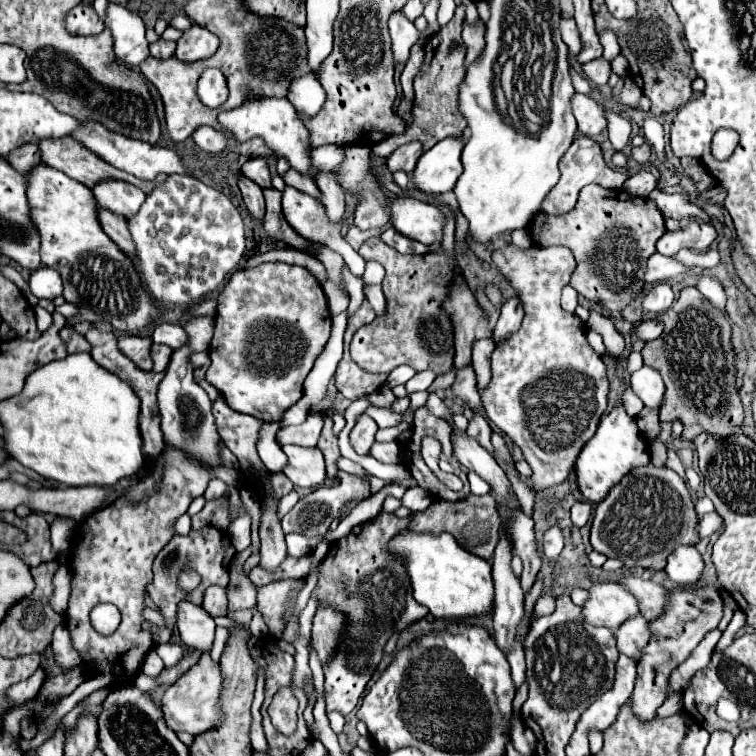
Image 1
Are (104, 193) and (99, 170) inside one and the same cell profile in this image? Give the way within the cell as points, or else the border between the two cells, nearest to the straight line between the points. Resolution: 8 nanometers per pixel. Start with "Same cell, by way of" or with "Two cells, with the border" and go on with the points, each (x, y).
Two cells, with the border (92, 189), (101, 180), (117, 179), (137, 186), (146, 195)

